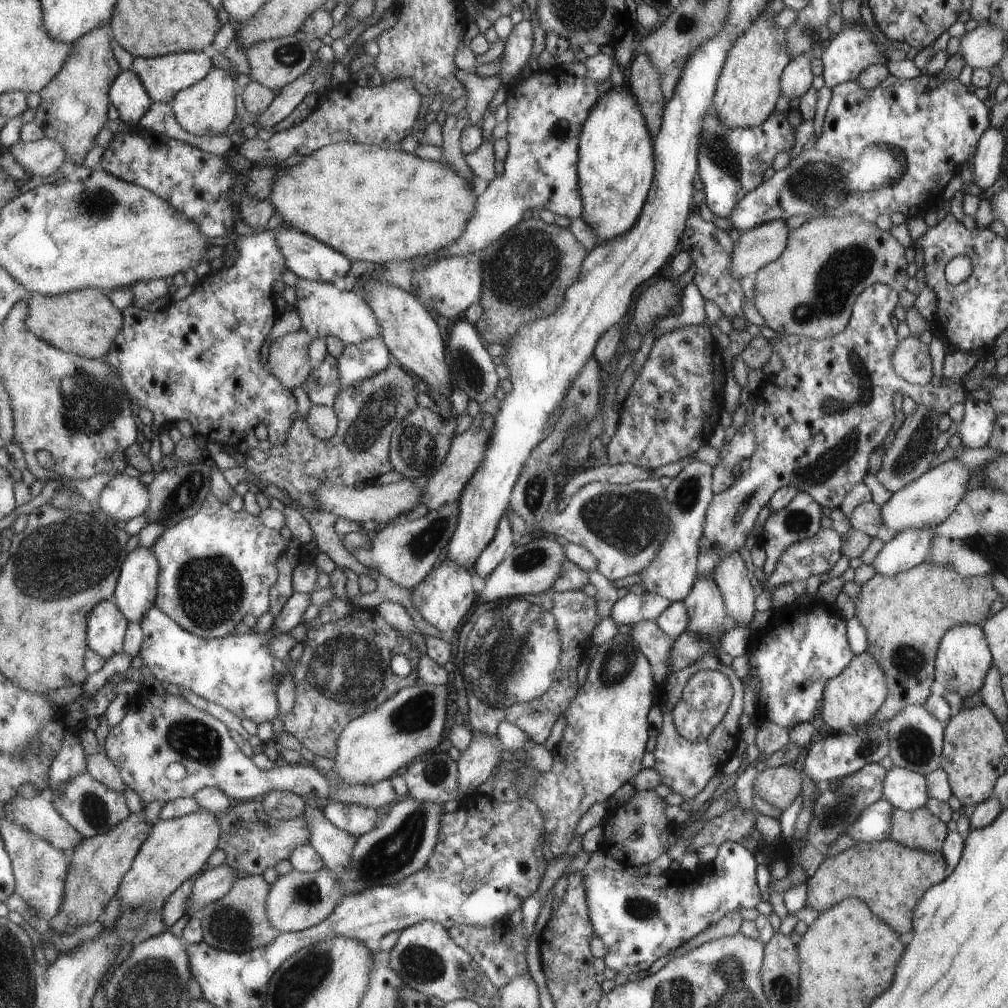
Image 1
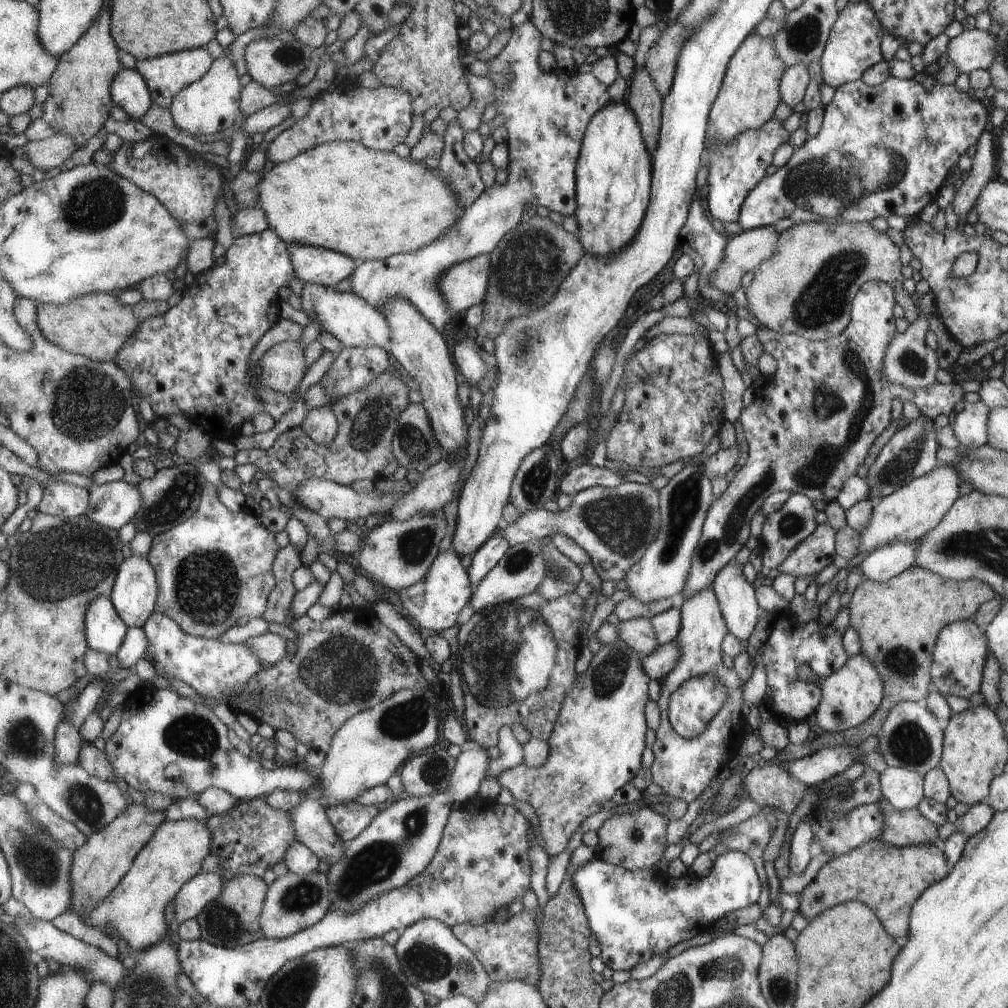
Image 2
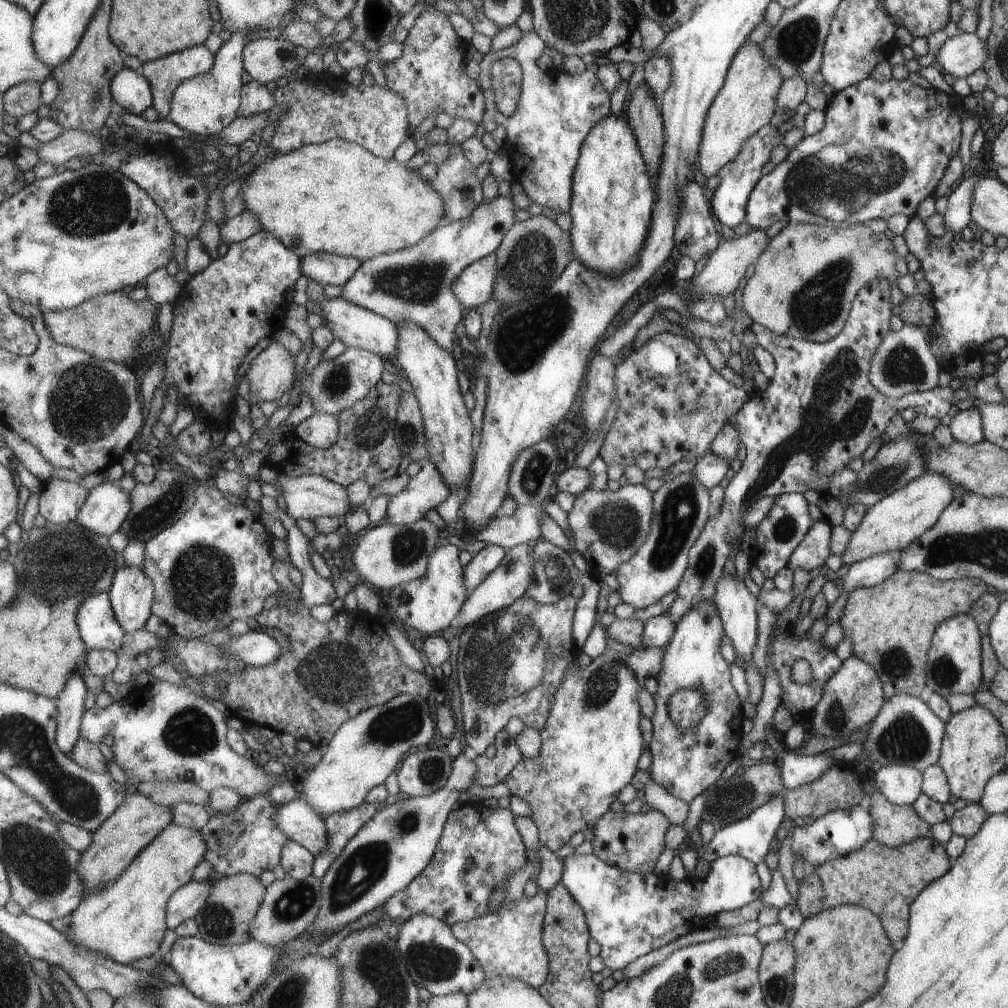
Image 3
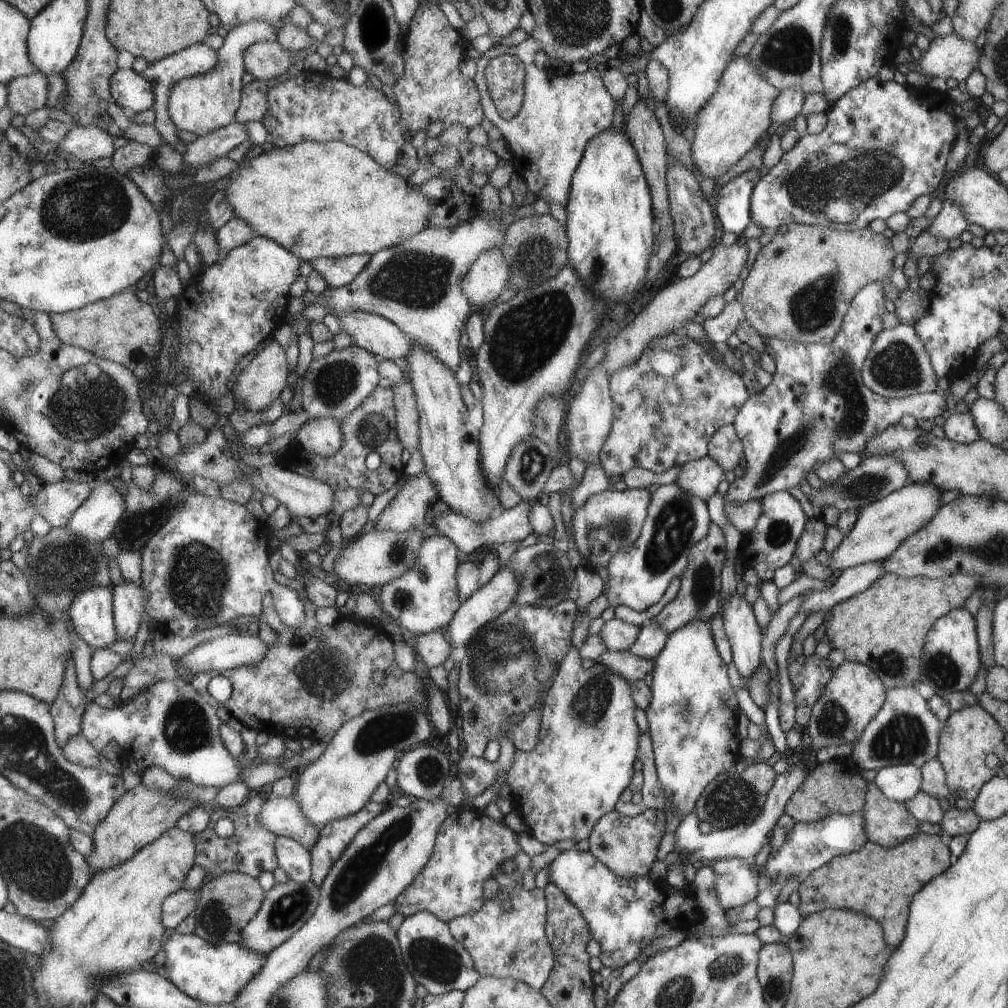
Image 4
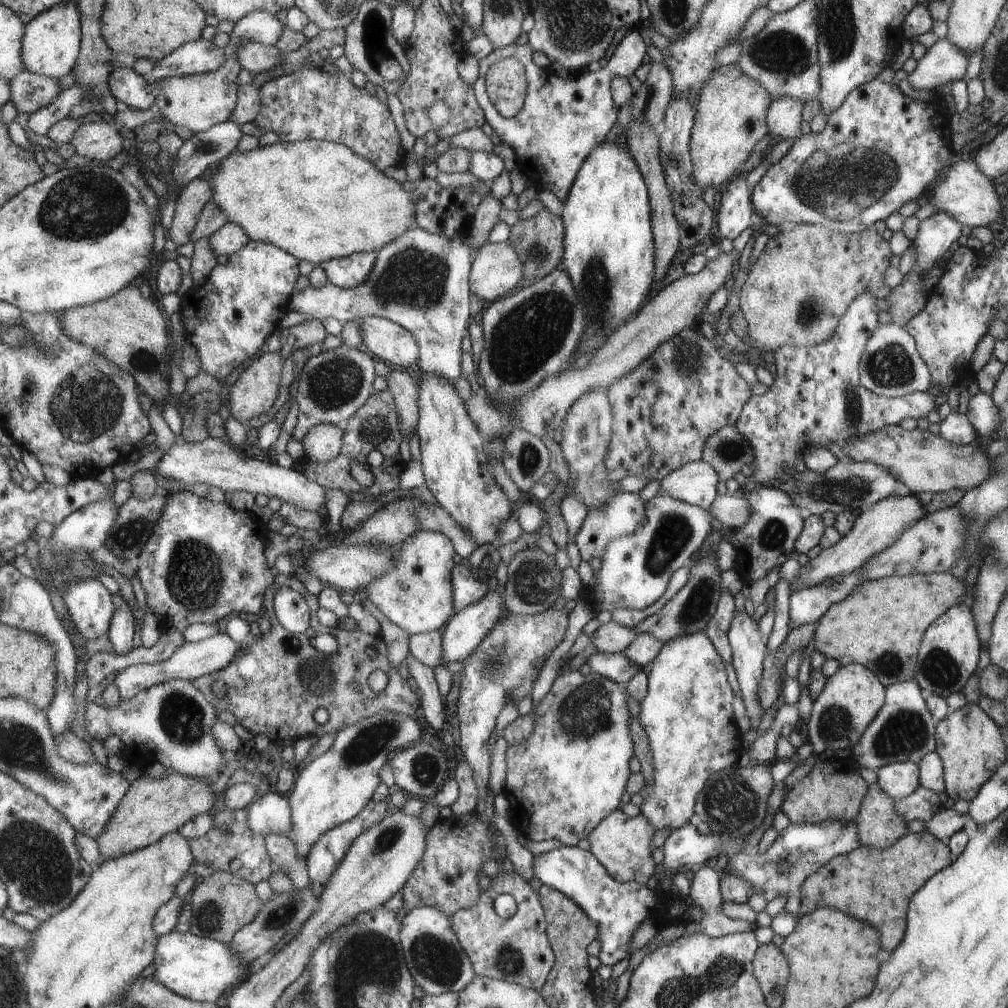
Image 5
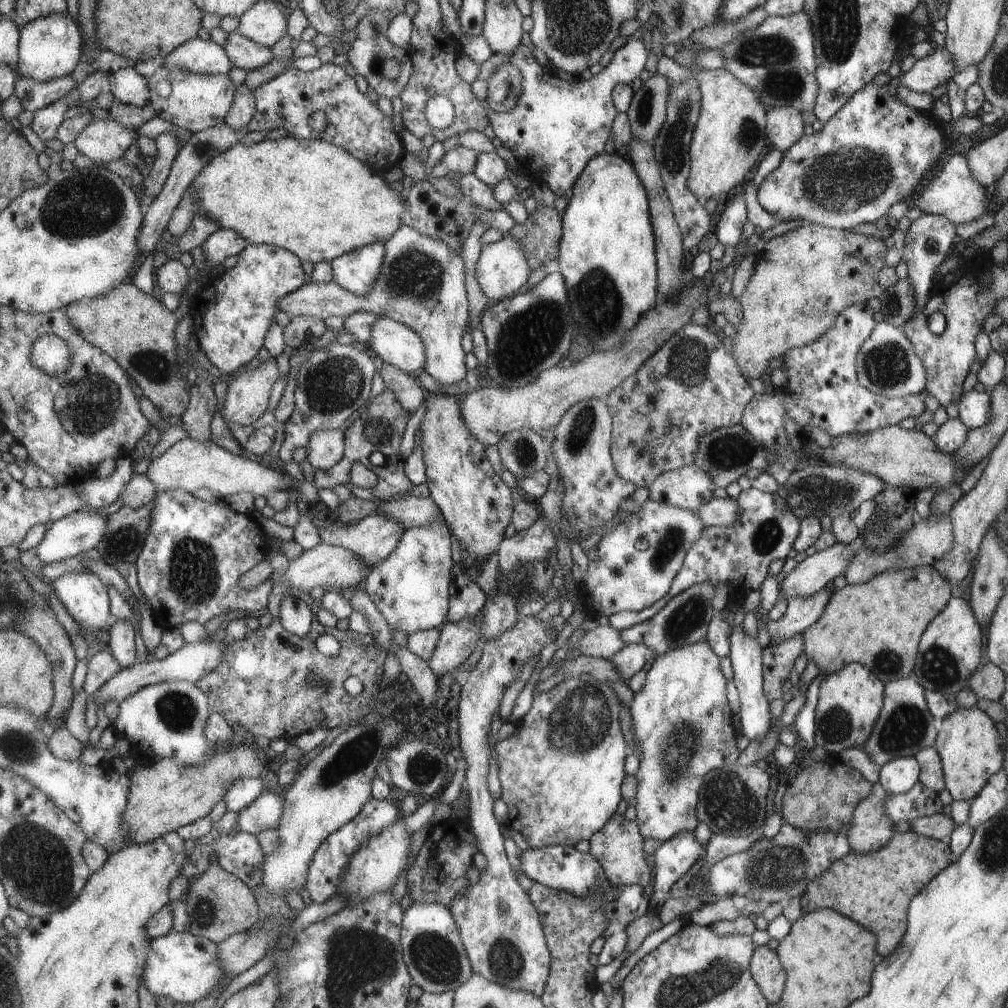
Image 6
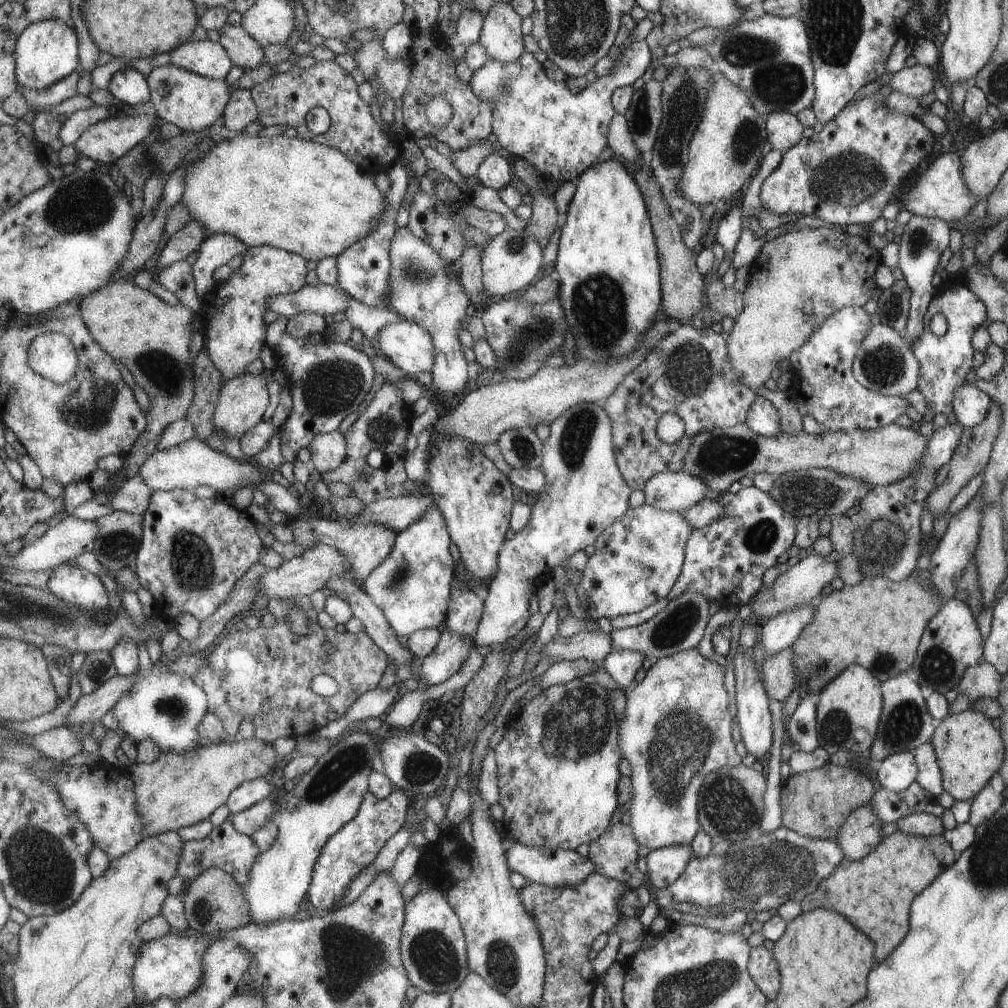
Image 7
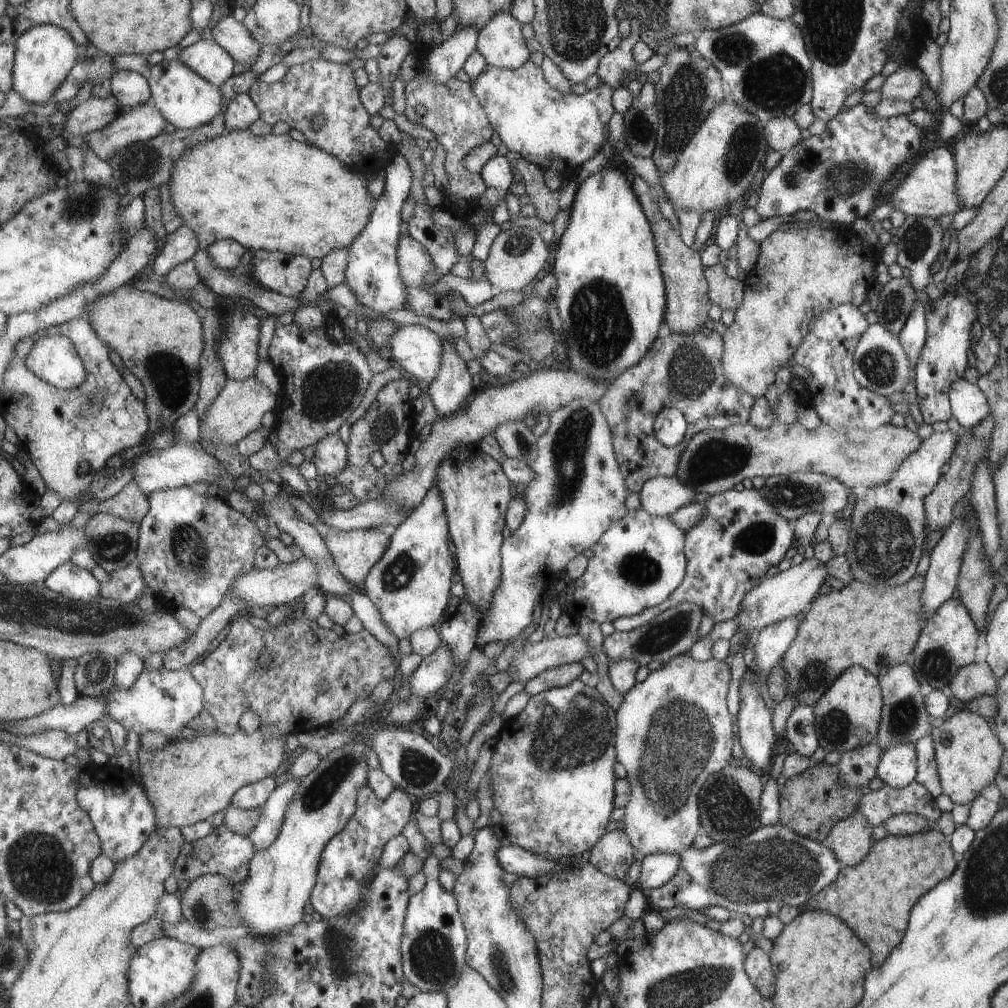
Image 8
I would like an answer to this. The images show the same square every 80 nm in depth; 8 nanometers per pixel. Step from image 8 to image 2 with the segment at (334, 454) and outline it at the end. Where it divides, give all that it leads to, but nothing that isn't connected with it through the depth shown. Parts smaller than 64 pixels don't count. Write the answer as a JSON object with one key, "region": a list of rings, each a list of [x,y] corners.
{"region":[[[329,405],[309,410],[301,423],[305,432],[321,445],[330,445],[335,440],[339,425],[337,415]]]}

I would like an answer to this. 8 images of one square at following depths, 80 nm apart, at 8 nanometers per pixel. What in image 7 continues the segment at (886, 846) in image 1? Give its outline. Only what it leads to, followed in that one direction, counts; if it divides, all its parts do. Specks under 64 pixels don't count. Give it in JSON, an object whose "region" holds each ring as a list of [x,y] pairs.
{"region":[[[894,831],[860,860],[843,858],[831,876],[800,903],[804,913],[813,909],[829,909],[844,915],[863,934],[869,934],[877,946],[877,960],[883,960],[907,934],[907,910],[911,900],[953,864],[956,856],[942,835],[920,837]]]}

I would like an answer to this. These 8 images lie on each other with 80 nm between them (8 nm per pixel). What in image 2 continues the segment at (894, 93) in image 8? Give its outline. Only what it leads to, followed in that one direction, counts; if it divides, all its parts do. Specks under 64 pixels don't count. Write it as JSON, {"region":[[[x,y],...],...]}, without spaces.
{"region":[[[964,29],[946,45],[947,62],[960,73],[988,69],[996,58],[996,38],[989,31]]]}

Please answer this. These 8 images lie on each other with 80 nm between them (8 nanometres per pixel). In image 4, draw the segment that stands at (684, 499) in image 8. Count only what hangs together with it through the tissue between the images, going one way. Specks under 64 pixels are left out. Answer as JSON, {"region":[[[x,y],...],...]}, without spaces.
{"region":[[[707,455],[683,463],[673,484],[707,501],[724,478],[724,470]]]}

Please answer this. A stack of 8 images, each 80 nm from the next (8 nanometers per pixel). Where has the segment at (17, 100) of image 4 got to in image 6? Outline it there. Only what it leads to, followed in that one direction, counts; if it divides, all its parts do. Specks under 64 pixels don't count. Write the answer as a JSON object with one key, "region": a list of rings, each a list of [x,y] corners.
{"region":[[[19,74],[15,95],[21,99],[25,110],[38,111],[57,102],[57,99],[69,94],[76,86],[70,75],[41,82]]]}

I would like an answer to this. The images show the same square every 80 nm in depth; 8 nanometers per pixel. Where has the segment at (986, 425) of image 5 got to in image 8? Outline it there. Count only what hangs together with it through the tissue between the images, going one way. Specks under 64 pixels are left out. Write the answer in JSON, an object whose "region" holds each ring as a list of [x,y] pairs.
{"region":[[[960,379],[949,389],[948,398],[953,418],[965,429],[979,424],[989,415],[987,396],[975,383]]]}

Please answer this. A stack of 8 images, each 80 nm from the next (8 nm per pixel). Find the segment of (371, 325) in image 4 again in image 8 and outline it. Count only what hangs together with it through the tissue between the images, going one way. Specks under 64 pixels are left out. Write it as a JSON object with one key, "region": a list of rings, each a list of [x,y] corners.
{"region":[[[400,326],[391,336],[389,345],[395,365],[413,374],[422,385],[436,376],[440,368],[441,338],[427,327]]]}

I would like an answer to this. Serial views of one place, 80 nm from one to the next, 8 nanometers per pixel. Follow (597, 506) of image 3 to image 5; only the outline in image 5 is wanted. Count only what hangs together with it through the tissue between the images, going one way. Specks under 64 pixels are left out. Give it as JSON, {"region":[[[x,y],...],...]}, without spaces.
{"region":[[[638,492],[617,493],[607,505],[600,509],[586,509],[586,515],[579,526],[575,536],[574,543],[580,552],[580,560],[588,561],[591,558],[601,558],[605,552],[608,542],[630,535],[644,520],[644,514],[647,508],[639,497]]]}

